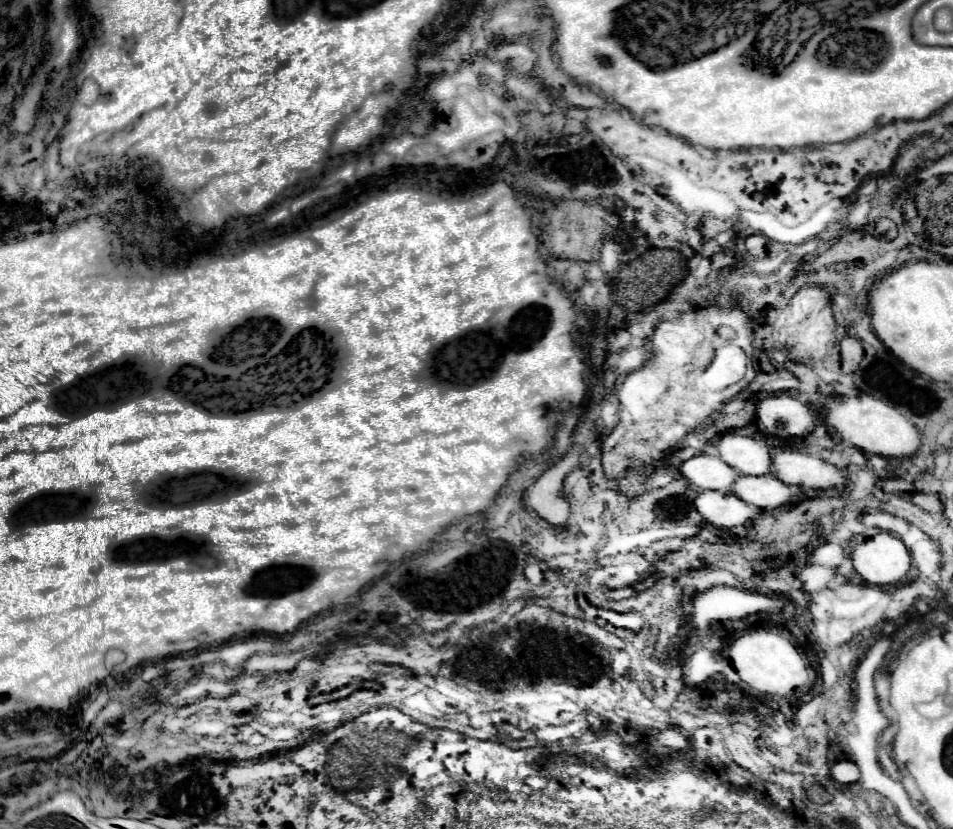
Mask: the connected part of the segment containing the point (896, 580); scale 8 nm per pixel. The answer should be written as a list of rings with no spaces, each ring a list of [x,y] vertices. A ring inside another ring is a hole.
[[[879,532],[869,540],[849,546],[849,558],[869,584],[901,584],[909,574],[909,550],[889,532]]]

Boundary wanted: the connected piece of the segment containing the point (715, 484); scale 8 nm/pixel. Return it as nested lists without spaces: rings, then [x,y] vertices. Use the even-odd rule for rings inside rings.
[[[711,454],[693,456],[685,460],[677,470],[691,486],[697,486],[701,490],[731,492],[733,482],[737,478],[737,472],[731,466]]]

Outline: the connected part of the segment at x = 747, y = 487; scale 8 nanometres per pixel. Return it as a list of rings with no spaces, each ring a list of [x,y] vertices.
[[[773,474],[763,476],[739,476],[733,488],[733,494],[749,506],[763,510],[779,508],[791,500],[789,486],[777,480]]]

